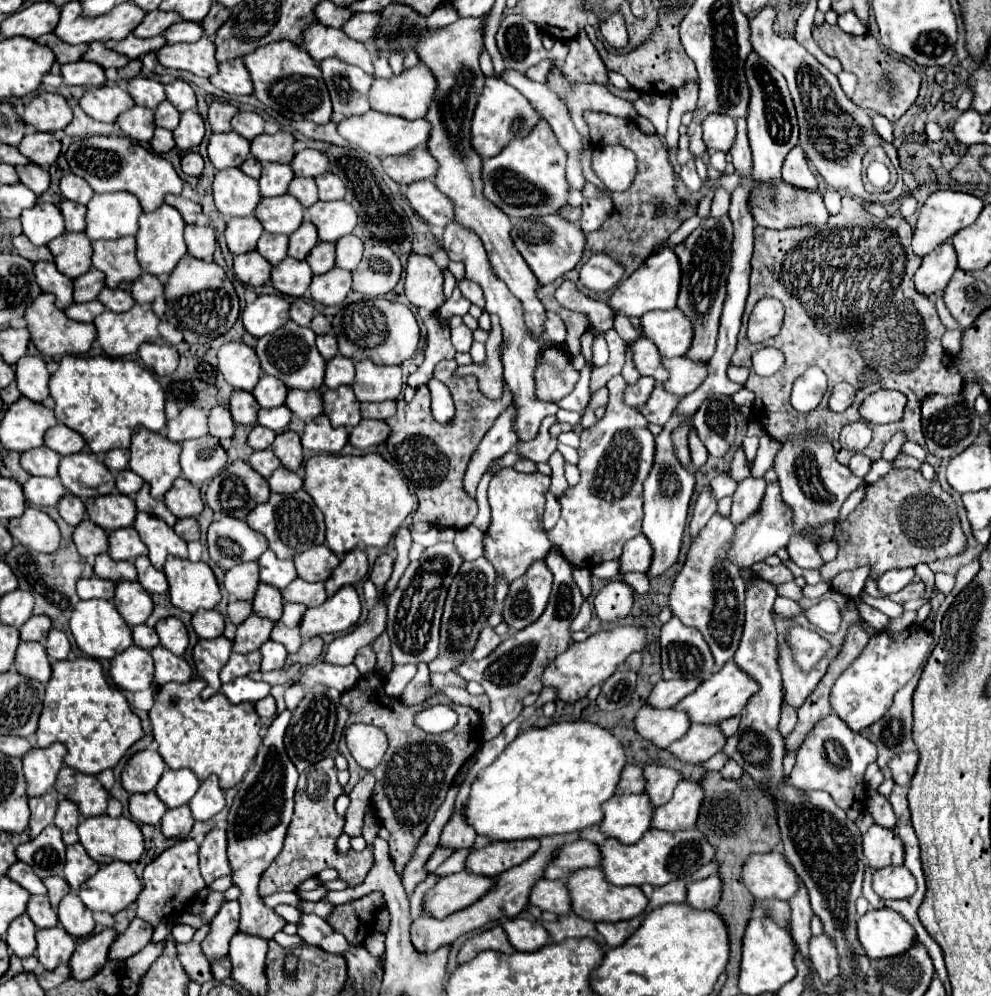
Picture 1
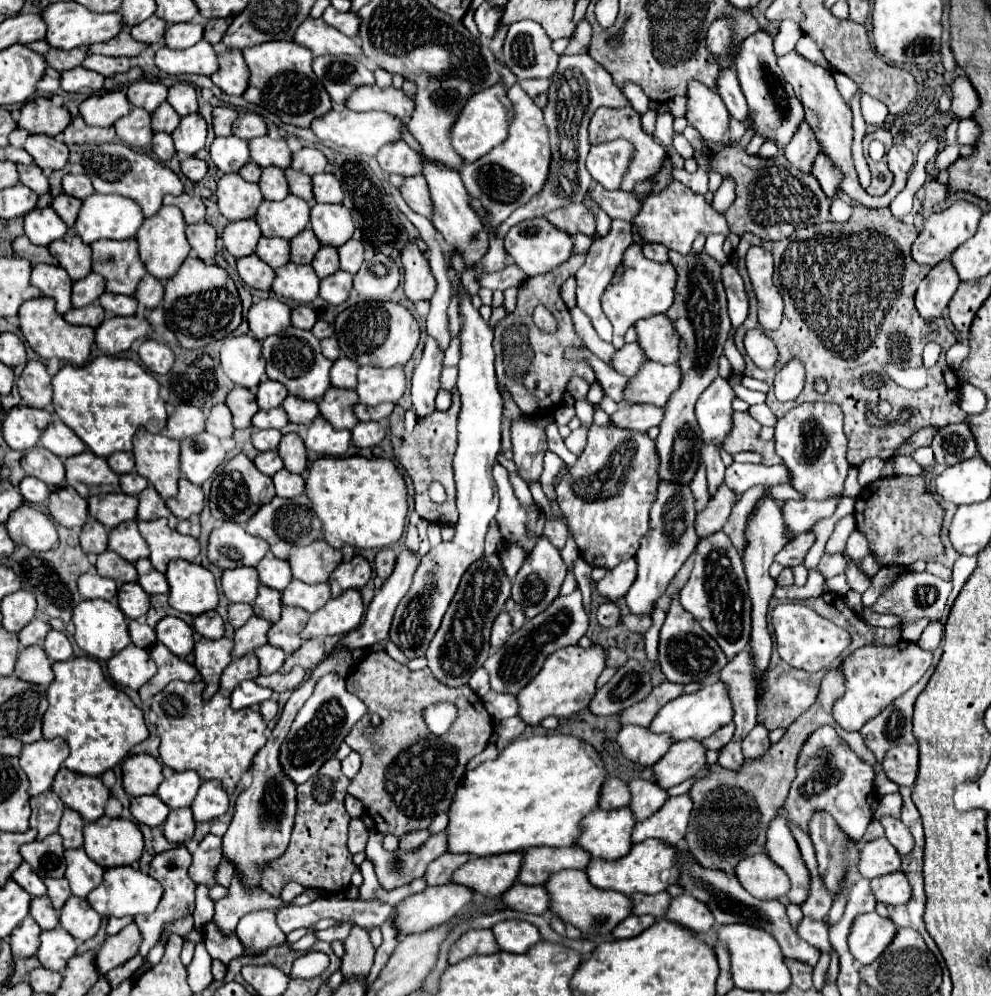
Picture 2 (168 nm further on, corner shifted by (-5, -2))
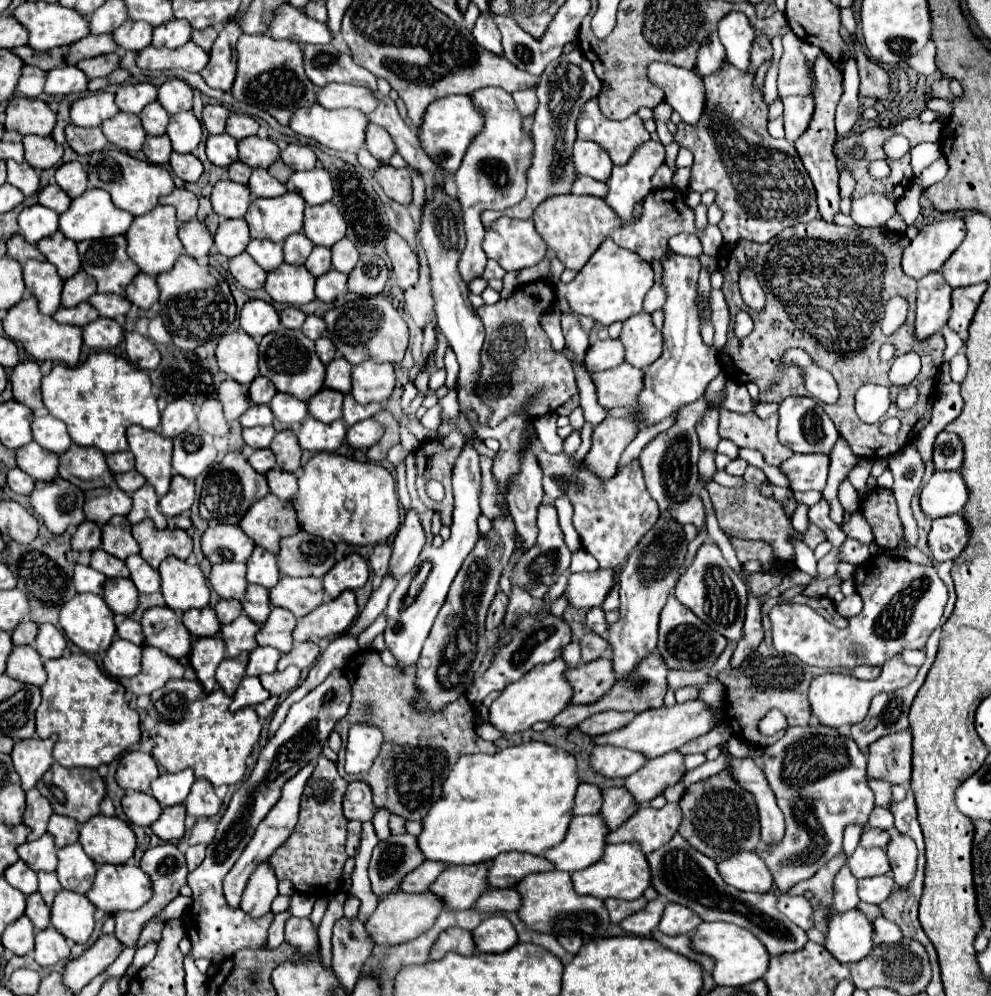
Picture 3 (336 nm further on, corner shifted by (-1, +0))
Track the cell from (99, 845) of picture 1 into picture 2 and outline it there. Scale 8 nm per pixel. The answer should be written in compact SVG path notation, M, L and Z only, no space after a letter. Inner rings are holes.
M102 816L84 828L84 850L100 866L124 866L140 860L142 832L132 820Z

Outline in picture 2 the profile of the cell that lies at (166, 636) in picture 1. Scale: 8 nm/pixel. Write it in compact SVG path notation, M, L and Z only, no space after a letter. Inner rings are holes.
M166 616L156 624L156 636L158 642L162 642L172 654L186 658L194 650L194 638L192 628L174 616Z

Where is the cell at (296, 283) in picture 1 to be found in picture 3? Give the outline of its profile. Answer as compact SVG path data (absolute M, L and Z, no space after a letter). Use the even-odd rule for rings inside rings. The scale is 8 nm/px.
M284 262L268 272L266 292L272 296L274 302L302 306L314 300L314 282L316 278L310 276L306 266L294 266Z

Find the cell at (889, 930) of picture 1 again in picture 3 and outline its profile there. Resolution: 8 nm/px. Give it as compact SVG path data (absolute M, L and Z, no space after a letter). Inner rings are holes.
M860 910L844 912L842 916L832 916L828 922L826 934L826 948L828 952L842 964L852 964L866 958L872 948L872 934L874 926L868 916Z

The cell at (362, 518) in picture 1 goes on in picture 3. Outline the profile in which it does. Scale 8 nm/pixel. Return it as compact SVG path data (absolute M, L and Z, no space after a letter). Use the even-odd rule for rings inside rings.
M314 454L302 474L298 476L298 494L292 504L298 512L302 530L348 544L374 546L376 542L388 540L400 526L400 504L396 496L396 480L392 474L376 462L358 462L340 454Z

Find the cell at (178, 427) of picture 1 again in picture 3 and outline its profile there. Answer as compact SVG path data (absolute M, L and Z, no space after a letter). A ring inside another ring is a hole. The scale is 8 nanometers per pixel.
M172 400L168 402L168 406L164 408L164 424L160 424L158 432L166 438L176 438L178 434L182 434L192 422L196 420L196 412L194 412L194 404L190 404L188 400Z

